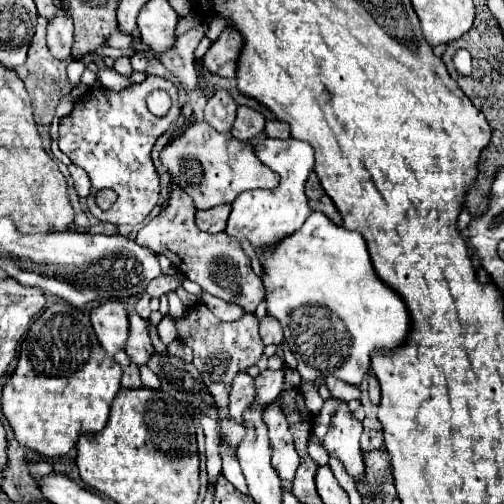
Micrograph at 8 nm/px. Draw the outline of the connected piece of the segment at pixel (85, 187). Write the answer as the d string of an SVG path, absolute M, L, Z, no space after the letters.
M70 164L68 170L70 170L70 176L72 176L72 180L74 180L74 188L76 188L80 200L86 200L86 196L90 194L90 186L92 186L86 170L82 170L82 168L76 166L76 164Z

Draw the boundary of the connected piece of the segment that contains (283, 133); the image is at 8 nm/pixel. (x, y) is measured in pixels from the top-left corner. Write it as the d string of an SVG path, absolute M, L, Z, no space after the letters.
M268 120L264 132L268 138L280 138L280 140L290 138L290 126L284 122L276 122L276 120Z

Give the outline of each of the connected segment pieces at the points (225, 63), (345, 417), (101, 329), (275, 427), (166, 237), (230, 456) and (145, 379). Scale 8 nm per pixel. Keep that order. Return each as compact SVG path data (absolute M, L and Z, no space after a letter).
M228 26L220 34L220 38L210 46L206 56L202 58L202 64L212 74L218 74L218 76L224 76L224 78L234 78L238 58L240 58L240 52L242 52L242 44L244 44L242 34L236 28Z
M340 408L332 416L330 430L322 444L328 456L334 456L344 464L354 484L358 484L366 474L362 448L360 448L360 436L362 436L362 424L352 418L350 408Z
M108 300L98 308L92 308L90 320L94 332L110 358L116 352L124 350L124 342L128 340L128 314L126 306L120 300Z
M274 400L270 406L266 406L262 420L268 426L268 436L270 436L270 444L272 444L272 466L278 472L282 484L290 486L290 482L296 476L298 454L294 450L292 434L288 430L288 422L280 410L278 400Z
M174 186L168 202L164 204L162 212L152 218L136 236L136 244L152 250L154 254L164 254L176 270L180 270L188 280L202 286L204 292L230 302L238 304L248 312L254 312L256 306L264 300L264 284L256 276L250 266L250 258L244 254L238 242L230 240L226 232L222 234L206 234L194 224L194 204L184 190Z
M226 442L220 444L220 456L222 456L222 462L224 462L222 474L224 474L240 492L248 494L248 490L246 490L246 480L244 480L244 474L242 474L242 470L240 470L238 458L236 458L234 450L232 450Z
M141 366L140 368L141 381L144 386L148 386L152 389L158 390L161 387L161 381L152 370L147 366Z

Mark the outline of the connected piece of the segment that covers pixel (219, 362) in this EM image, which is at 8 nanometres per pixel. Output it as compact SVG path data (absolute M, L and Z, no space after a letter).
M198 302L196 306L188 308L184 316L174 320L176 330L178 330L178 342L190 346L194 350L194 366L198 368L198 372L202 374L202 380L208 388L208 392L214 396L216 406L218 406L218 414L222 420L222 430L220 436L222 440L226 440L232 448L236 448L236 444L244 438L244 428L240 424L230 422L230 414L228 414L228 394L232 388L232 380L236 374L246 372L248 368L256 366L260 356L264 354L264 344L258 336L258 318L254 314L246 314L244 318L236 320L236 322L220 322L206 304Z

